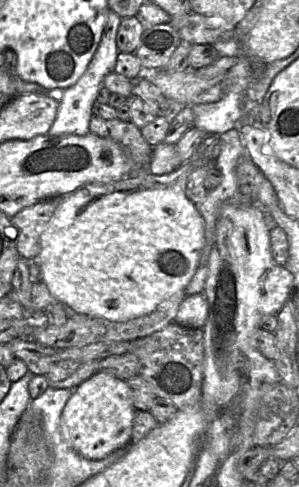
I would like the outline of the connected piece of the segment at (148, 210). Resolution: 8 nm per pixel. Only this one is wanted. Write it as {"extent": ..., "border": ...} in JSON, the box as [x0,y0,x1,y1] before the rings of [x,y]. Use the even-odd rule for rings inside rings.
{"extent":[34,133,220,321],"border":[[[209,133],[212,142],[208,151],[196,153],[194,151],[191,158],[183,162],[178,168],[168,174],[137,174],[127,176],[108,184],[97,184],[84,186],[71,195],[66,196],[51,217],[47,227],[40,236],[40,250],[34,258],[40,268],[41,281],[47,286],[51,295],[65,305],[72,313],[86,314],[92,317],[104,318],[110,321],[127,321],[152,312],[161,302],[166,300],[175,292],[185,289],[194,275],[198,262],[205,245],[204,220],[195,204],[185,195],[185,184],[189,174],[196,168],[208,166],[214,163],[220,154],[219,135]]]}

